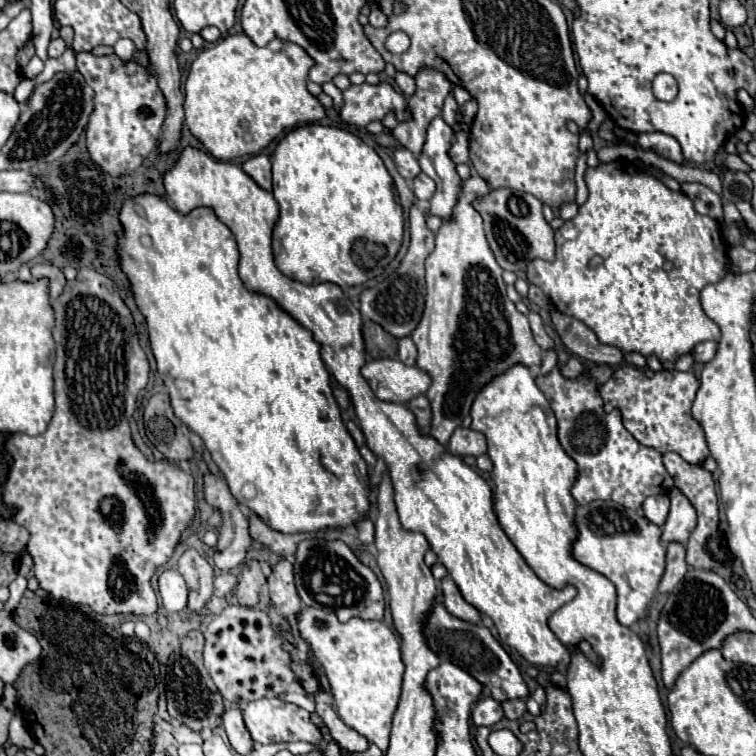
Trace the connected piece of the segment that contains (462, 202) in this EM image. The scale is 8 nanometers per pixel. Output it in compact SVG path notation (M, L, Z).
M470 175L462 181L456 211L452 213L452 219L448 223L440 225L436 233L436 249L426 259L426 303L418 327L412 331L412 341L418 349L416 367L426 371L432 379L432 385L426 391L432 407L432 423L426 435L434 437L440 445L448 445L450 435L470 413L470 405L484 383L516 363L524 363L530 367L540 365L542 361L542 349L534 341L528 317L520 313L506 295L502 267L496 263L484 235L484 219L480 219L480 213L472 207L476 199L484 199L484 195L488 195L490 191L492 187L482 175Z

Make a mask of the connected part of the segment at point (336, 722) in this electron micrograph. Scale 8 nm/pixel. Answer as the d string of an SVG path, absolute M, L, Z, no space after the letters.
M318 699L316 703L316 713L322 717L322 721L330 727L330 735L348 751L352 753L362 753L368 749L368 739L364 739L360 733L356 733L354 729L350 729L348 725L344 725L344 721L336 715L334 707L330 707L328 703L324 703L322 699Z

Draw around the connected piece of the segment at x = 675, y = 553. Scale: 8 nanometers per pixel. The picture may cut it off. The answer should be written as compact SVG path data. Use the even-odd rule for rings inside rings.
M668 543L666 545L666 571L662 575L662 581L658 585L658 593L670 593L676 583L686 575L686 549L680 543Z

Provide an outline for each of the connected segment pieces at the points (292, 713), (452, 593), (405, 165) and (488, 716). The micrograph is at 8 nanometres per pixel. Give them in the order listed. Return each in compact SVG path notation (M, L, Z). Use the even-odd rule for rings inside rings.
M278 697L272 699L258 699L252 701L244 707L242 711L244 715L244 723L252 735L252 739L256 743L290 743L290 741L306 741L312 743L316 747L320 747L324 743L324 737L320 733L320 729L312 723L310 713L298 705L280 701Z
M450 577L442 579L442 593L444 593L444 607L458 619L470 621L470 623L480 623L482 615L476 607L472 607L462 595L456 583Z
M396 149L396 151L394 151L394 163L396 163L398 173L400 173L406 181L412 181L412 179L420 173L420 165L418 165L414 153L408 151L408 149Z
M484 697L480 699L474 709L472 709L472 721L478 727L492 727L494 723L498 723L504 717L502 707L498 701L494 701L492 697Z

